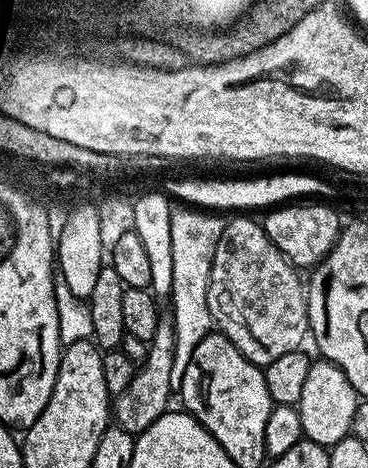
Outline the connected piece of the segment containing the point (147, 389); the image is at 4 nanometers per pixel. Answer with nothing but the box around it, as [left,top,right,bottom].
[112,318,176,434]

